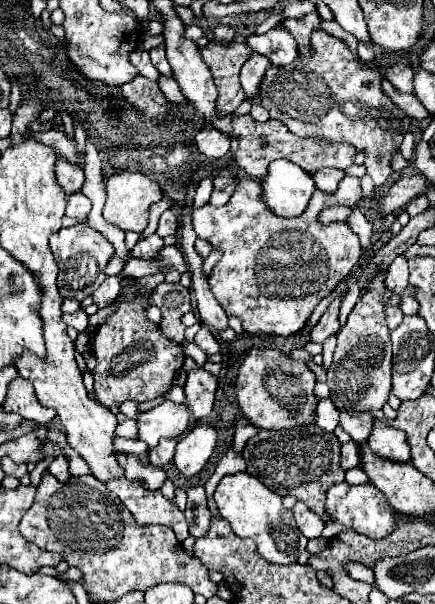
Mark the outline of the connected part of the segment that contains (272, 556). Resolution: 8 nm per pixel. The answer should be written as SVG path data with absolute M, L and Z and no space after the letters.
M248 473L226 475L214 491L214 501L220 515L230 523L232 531L238 537L252 539L258 547L258 553L270 563L288 565L288 563L294 563L298 555L306 551L308 539L296 527L292 519L292 511L282 505L282 497L278 493L264 487L264 483L260 483L252 475Z

